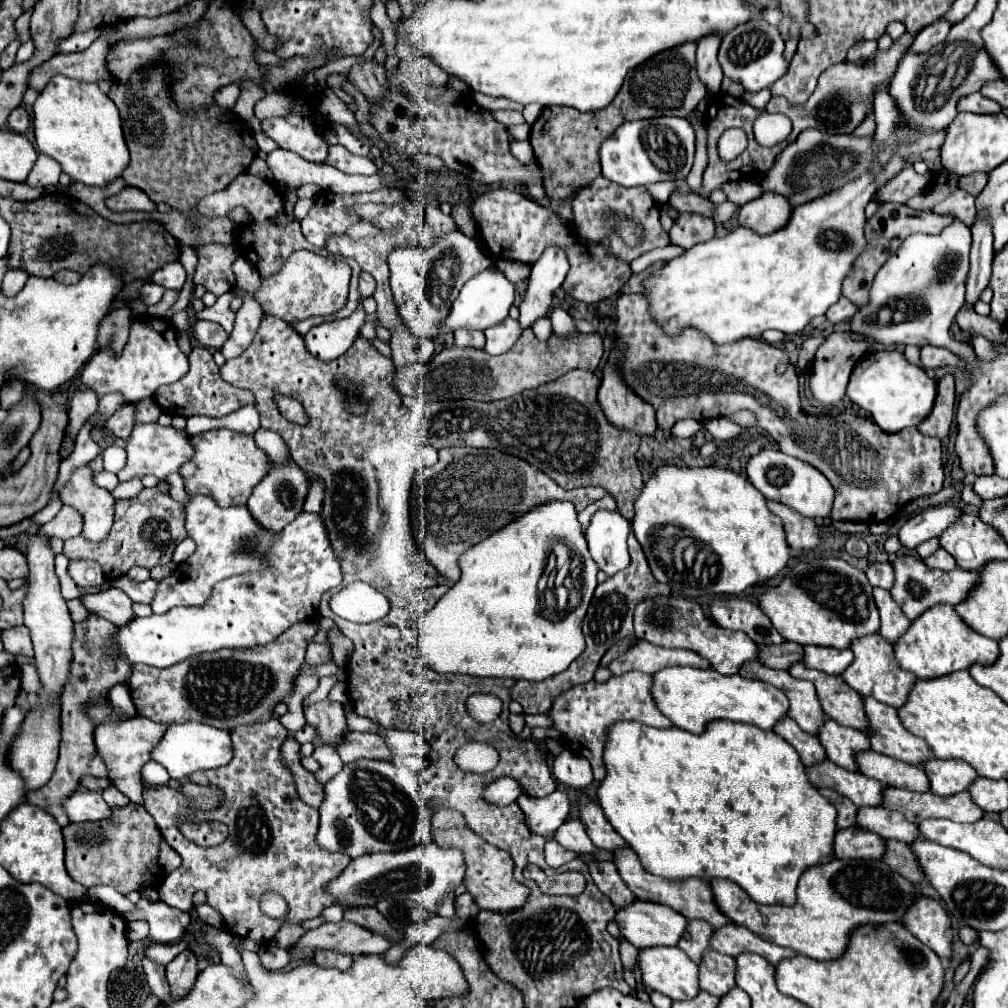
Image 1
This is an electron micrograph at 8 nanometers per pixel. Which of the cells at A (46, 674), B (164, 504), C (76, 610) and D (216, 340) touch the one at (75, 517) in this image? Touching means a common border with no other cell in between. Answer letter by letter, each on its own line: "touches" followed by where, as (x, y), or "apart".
A: touches (43, 534)
B: touches (72, 537)
C: apart
D: apart

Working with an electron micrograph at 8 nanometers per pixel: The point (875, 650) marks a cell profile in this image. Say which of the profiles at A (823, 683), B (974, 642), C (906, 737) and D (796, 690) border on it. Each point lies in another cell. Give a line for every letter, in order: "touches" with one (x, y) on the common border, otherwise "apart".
A: touches (851, 686)
B: touches (901, 666)
C: touches (881, 701)
D: apart

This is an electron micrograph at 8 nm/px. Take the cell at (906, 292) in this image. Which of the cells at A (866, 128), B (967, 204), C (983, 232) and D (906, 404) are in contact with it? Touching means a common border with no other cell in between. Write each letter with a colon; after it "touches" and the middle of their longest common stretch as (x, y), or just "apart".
A: apart
B: touches (963, 223)
C: touches (969, 264)
D: touches (889, 347)

